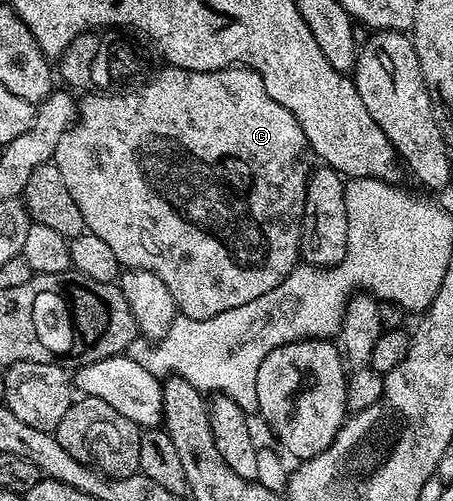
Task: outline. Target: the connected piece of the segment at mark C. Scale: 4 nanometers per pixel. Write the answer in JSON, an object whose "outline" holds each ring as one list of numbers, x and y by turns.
{"outline":[[165,67,162,73,154,72,144,85,136,89,89,91,82,97,85,98,80,98,77,120,65,132,63,139,59,139,52,164,56,165,59,175,63,175,63,183,67,183,67,191,71,191,71,199,78,204,79,211,83,211,86,230,107,242,115,259,119,259,125,269,155,271,155,275,159,275,159,279,167,283,167,291,171,291,177,302,180,316,211,319,211,315,231,311,231,307,243,307,243,303,251,303,251,299,267,295,271,287,279,287,279,283,287,279,289,272,297,268,305,196,311,172,311,150,303,135,303,127,299,127,295,115,291,115,291,111,287,111,283,103,275,103,275,99,267,95,263,79,253,69,230,67,215,71,187,71]]}

